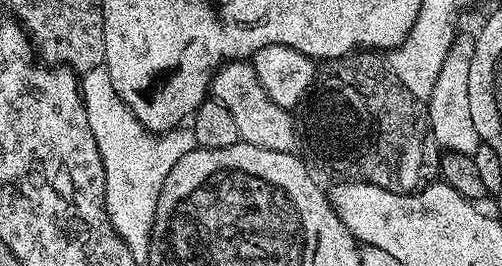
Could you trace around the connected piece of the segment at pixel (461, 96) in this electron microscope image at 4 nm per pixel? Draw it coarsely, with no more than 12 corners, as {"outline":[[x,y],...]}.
{"outline":[[454,38],[426,101],[434,140],[472,155],[482,145],[470,120],[476,39]]}

